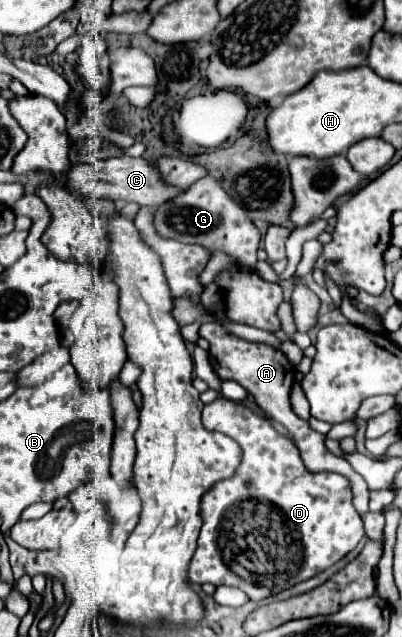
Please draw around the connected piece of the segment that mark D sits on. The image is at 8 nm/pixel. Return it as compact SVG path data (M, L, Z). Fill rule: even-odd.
M218 398L212 404L204 406L202 424L208 430L216 430L234 438L240 444L244 458L234 478L218 482L210 492L202 496L200 506L204 526L200 530L198 548L194 552L194 558L190 560L188 570L188 578L192 584L210 582L214 586L220 584L236 586L244 590L250 600L258 602L320 574L322 570L344 558L352 548L356 548L356 544L364 536L364 526L360 514L352 504L352 488L346 476L336 472L310 474L304 468L298 448L290 440L280 436L274 430L272 422L268 422L266 418L262 418L244 404Z

